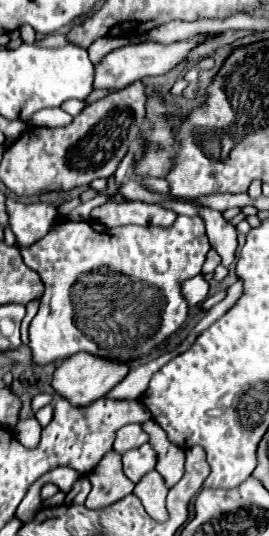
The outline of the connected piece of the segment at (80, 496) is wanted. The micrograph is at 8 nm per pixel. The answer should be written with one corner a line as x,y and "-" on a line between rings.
81,476
81,478
75,482
73,490
67,494
65,502
67,502
67,504
83,504
85,498
87,498
87,494
89,494
89,490
91,490
89,478
87,478
87,476

